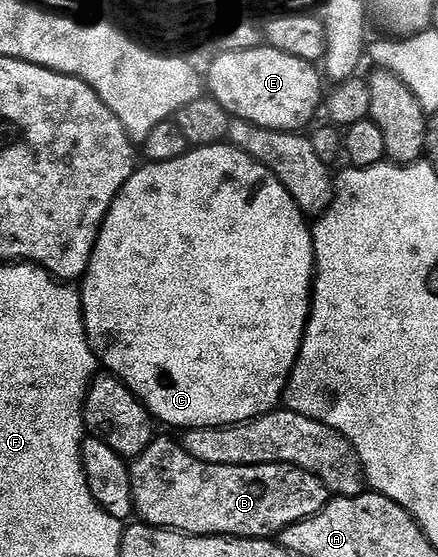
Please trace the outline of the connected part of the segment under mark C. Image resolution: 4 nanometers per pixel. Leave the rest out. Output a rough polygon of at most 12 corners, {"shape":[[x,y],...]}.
{"shape":[[231,143],[144,163],[82,278],[179,431],[281,404],[309,218]]}

